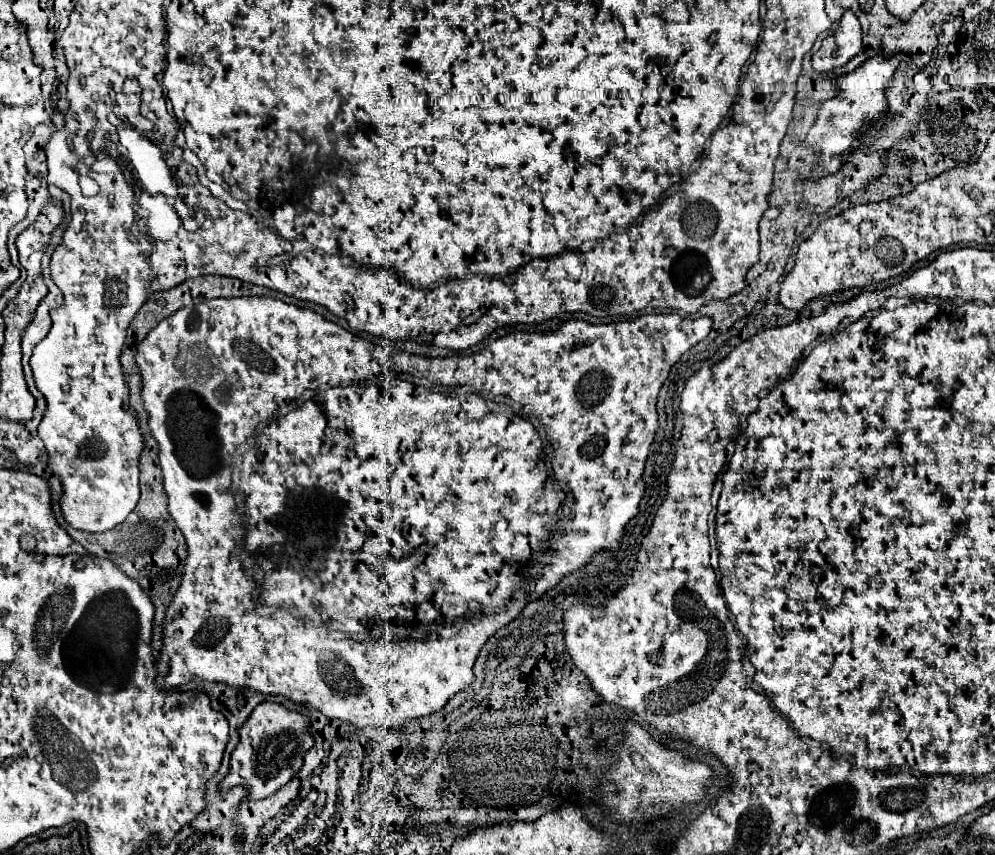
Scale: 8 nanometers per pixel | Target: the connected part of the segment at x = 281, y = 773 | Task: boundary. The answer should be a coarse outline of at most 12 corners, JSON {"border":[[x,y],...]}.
{"border":[[260,703],[220,789],[246,801],[296,777],[314,745],[308,719]]}

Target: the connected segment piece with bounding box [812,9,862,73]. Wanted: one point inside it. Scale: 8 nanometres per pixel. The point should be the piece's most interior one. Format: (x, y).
(837, 49)

